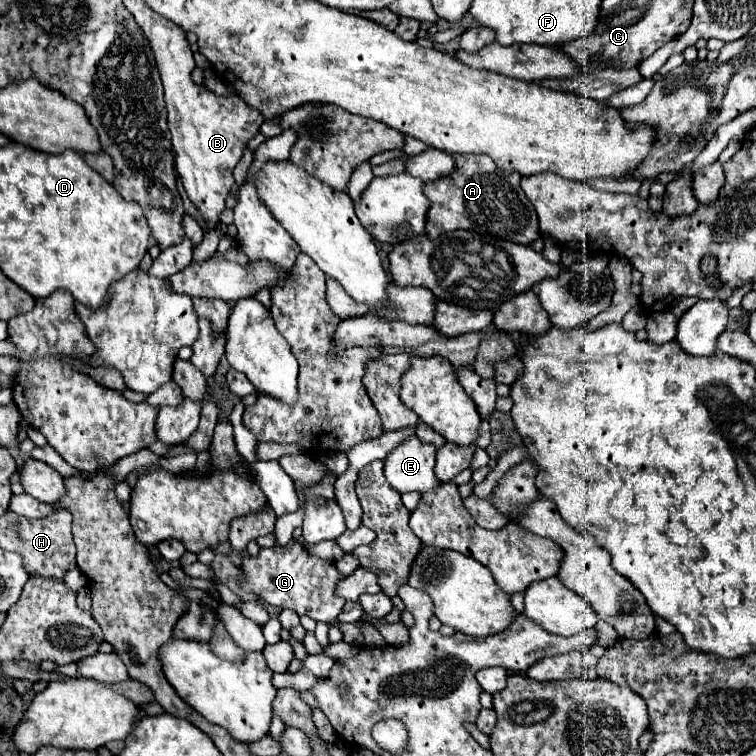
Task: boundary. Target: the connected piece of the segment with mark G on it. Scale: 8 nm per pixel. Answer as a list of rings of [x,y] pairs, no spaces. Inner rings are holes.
[[[290,542],[282,548],[260,548],[258,556],[242,558],[242,576],[238,580],[244,592],[256,594],[260,600],[278,606],[290,608],[298,616],[308,614],[316,622],[336,624],[336,616],[342,612],[346,600],[336,596],[336,584],[342,574],[336,570],[334,562],[322,560],[310,554],[302,544]]]

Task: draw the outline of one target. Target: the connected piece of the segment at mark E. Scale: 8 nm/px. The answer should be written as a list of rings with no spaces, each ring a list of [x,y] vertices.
[[[416,436],[402,442],[390,456],[384,460],[384,476],[388,484],[404,492],[426,492],[436,488],[440,482],[434,474],[436,464],[436,446],[428,442],[420,442]]]

